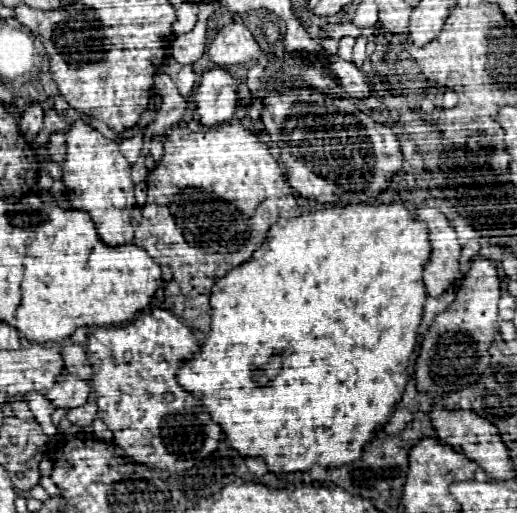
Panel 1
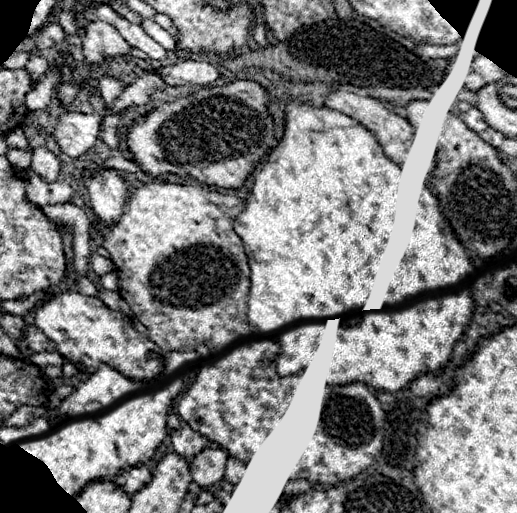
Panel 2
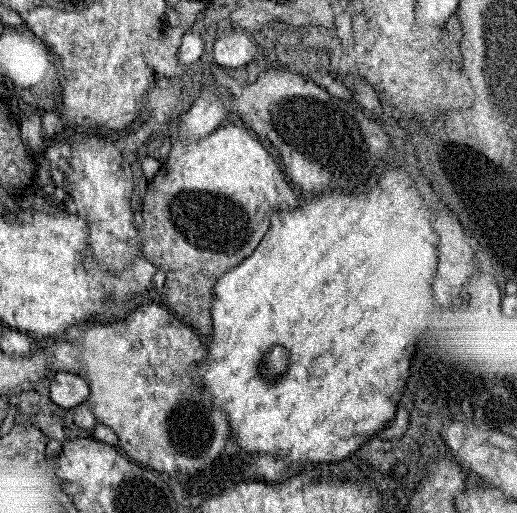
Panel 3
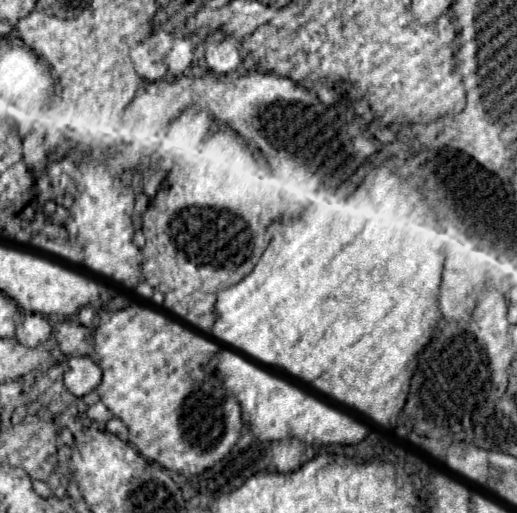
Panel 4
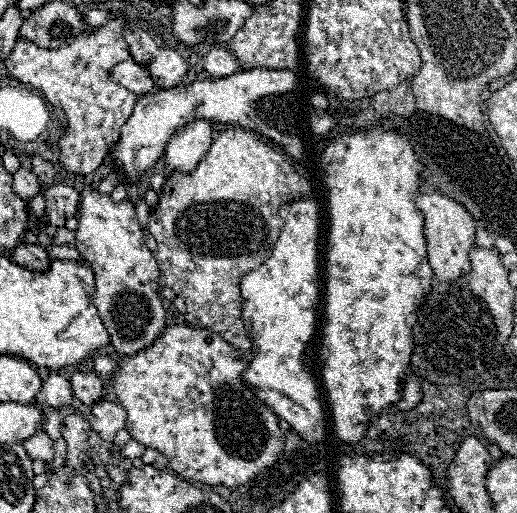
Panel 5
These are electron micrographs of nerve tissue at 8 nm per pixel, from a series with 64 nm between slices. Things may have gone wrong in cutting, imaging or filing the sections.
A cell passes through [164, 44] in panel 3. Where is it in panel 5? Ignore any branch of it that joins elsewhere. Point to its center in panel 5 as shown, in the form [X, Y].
[128, 73]

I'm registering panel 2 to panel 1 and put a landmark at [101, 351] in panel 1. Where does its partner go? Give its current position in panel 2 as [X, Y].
[201, 414]

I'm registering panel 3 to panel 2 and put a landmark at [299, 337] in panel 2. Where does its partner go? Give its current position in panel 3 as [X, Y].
[221, 362]

